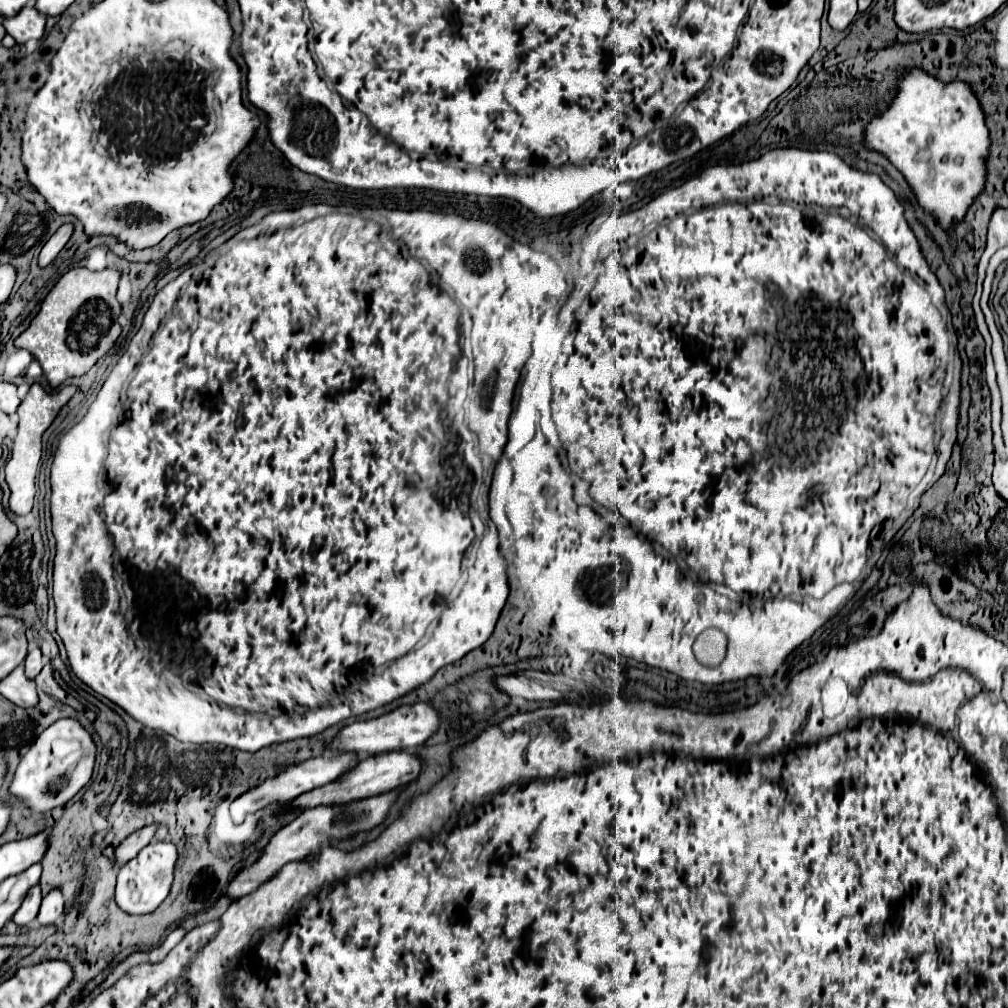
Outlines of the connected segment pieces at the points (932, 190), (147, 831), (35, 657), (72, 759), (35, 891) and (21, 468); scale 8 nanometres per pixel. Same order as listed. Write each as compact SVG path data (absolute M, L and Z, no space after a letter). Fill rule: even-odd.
M910 69L890 109L870 121L866 145L884 153L902 171L918 203L934 213L944 229L952 225L952 219L962 221L974 197L984 189L984 159L990 147L988 129L978 99L970 85L962 81L944 85L922 69ZM920 151L930 153L930 163L918 159Z
M146 825L146 827L142 827L142 829L138 829L136 833L132 833L130 837L126 837L126 839L122 841L122 845L116 849L118 863L124 865L124 863L130 861L132 857L136 857L136 853L154 839L156 831L158 831L158 825Z
M38 647L30 649L30 653L24 661L24 667L26 667L26 675L32 677L32 679L42 671L42 651Z
M74 717L58 719L40 733L32 749L22 757L14 773L10 793L14 797L24 799L36 813L50 811L70 801L90 781L94 761L96 761L96 743L92 735L82 727L82 723ZM54 783L60 783L58 791L50 791Z
M32 887L24 899L24 903L20 905L20 909L14 913L12 921L18 925L18 927L26 927L30 925L36 915L38 915L38 909L40 909L40 901L42 901L42 893L40 893L40 887Z
M34 383L26 395L26 399L20 403L18 407L18 415L20 415L20 425L18 425L18 435L14 439L14 447L12 447L12 457L6 463L6 481L10 485L10 509L16 515L28 515L32 511L34 505L34 497L36 497L36 473L38 473L38 463L42 457L42 435L44 431L52 425L52 421L56 419L56 415L60 413L60 409L70 401L70 397L74 395L76 387L74 385L66 385L64 389L56 391L56 393L48 393L42 389L40 383Z

